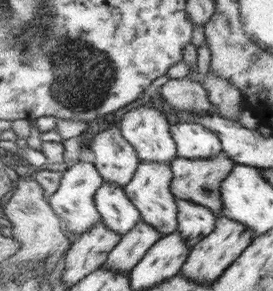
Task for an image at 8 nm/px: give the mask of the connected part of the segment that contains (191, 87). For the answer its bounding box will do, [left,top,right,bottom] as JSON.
[161,78,216,114]

